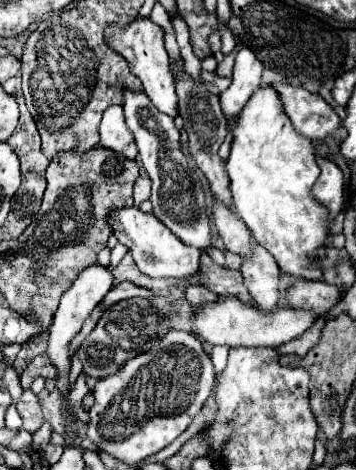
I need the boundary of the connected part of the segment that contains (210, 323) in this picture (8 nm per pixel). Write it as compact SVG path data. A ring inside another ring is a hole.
M220 297L216 303L202 305L196 309L196 331L212 345L228 347L280 347L300 337L318 317L312 311L300 309L274 309L270 313L258 311L254 305L246 305L236 297Z

